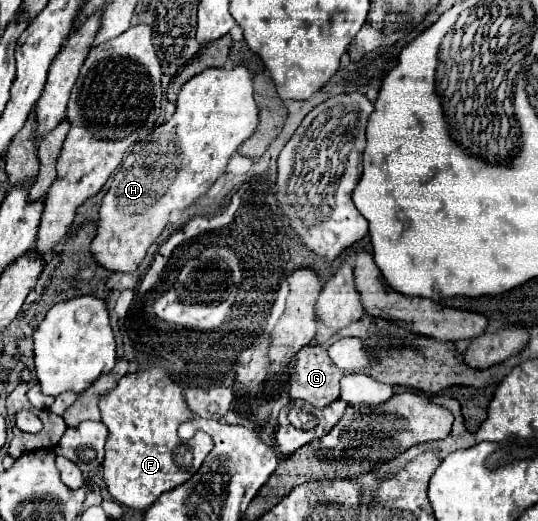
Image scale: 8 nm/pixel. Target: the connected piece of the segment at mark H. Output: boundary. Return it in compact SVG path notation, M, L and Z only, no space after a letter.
M244 66L230 68L206 68L198 76L190 78L176 102L174 116L164 122L162 126L154 128L150 136L138 142L132 148L132 154L126 156L118 174L112 180L110 190L106 192L102 206L100 206L100 220L98 220L98 234L92 242L94 258L114 272L132 272L138 268L146 250L156 242L162 234L164 226L170 220L174 210L184 210L194 204L206 190L218 180L220 174L226 172L226 164L230 156L236 152L238 144L252 136L258 126L258 108L254 100L252 76Z

